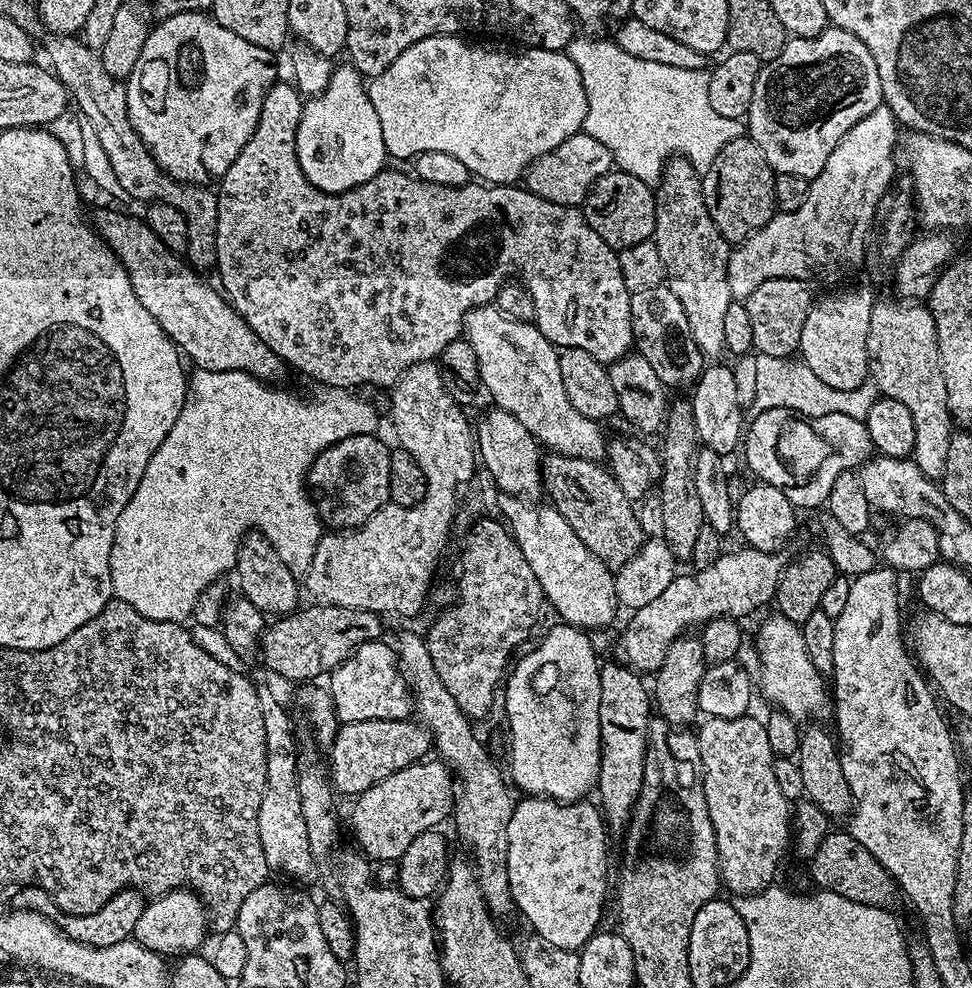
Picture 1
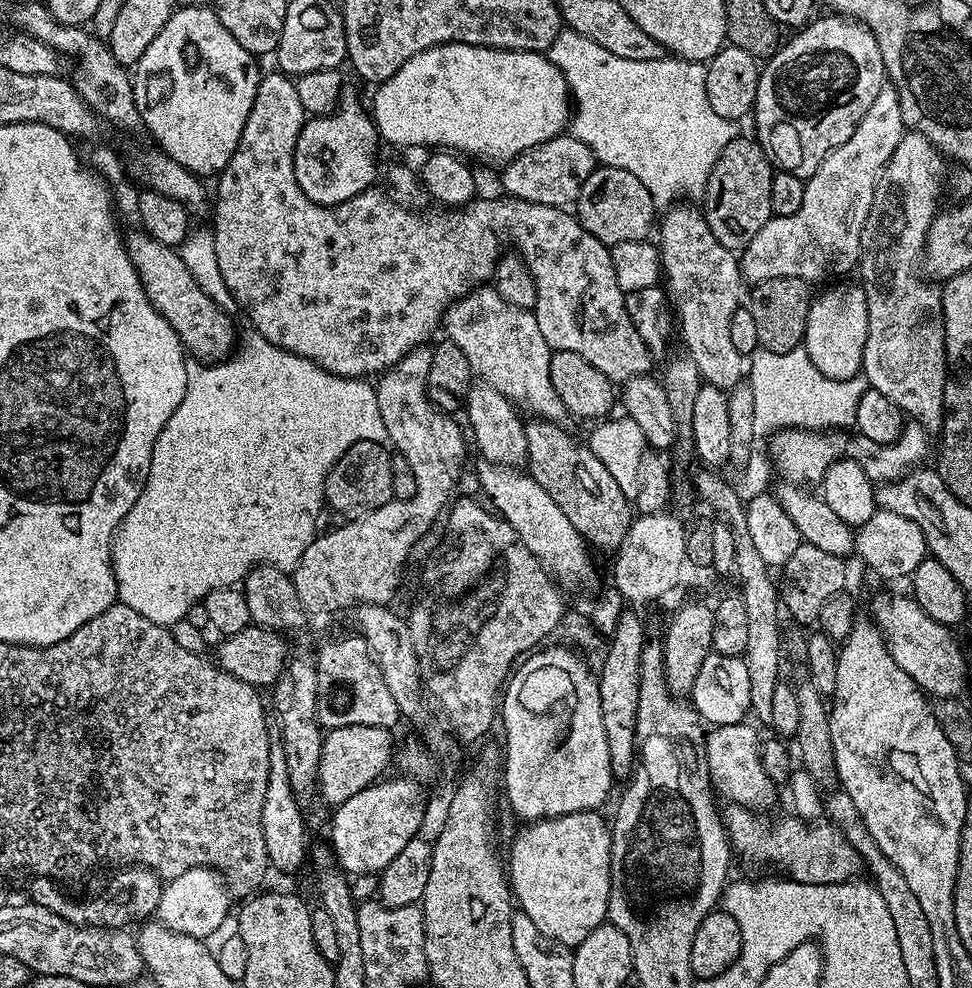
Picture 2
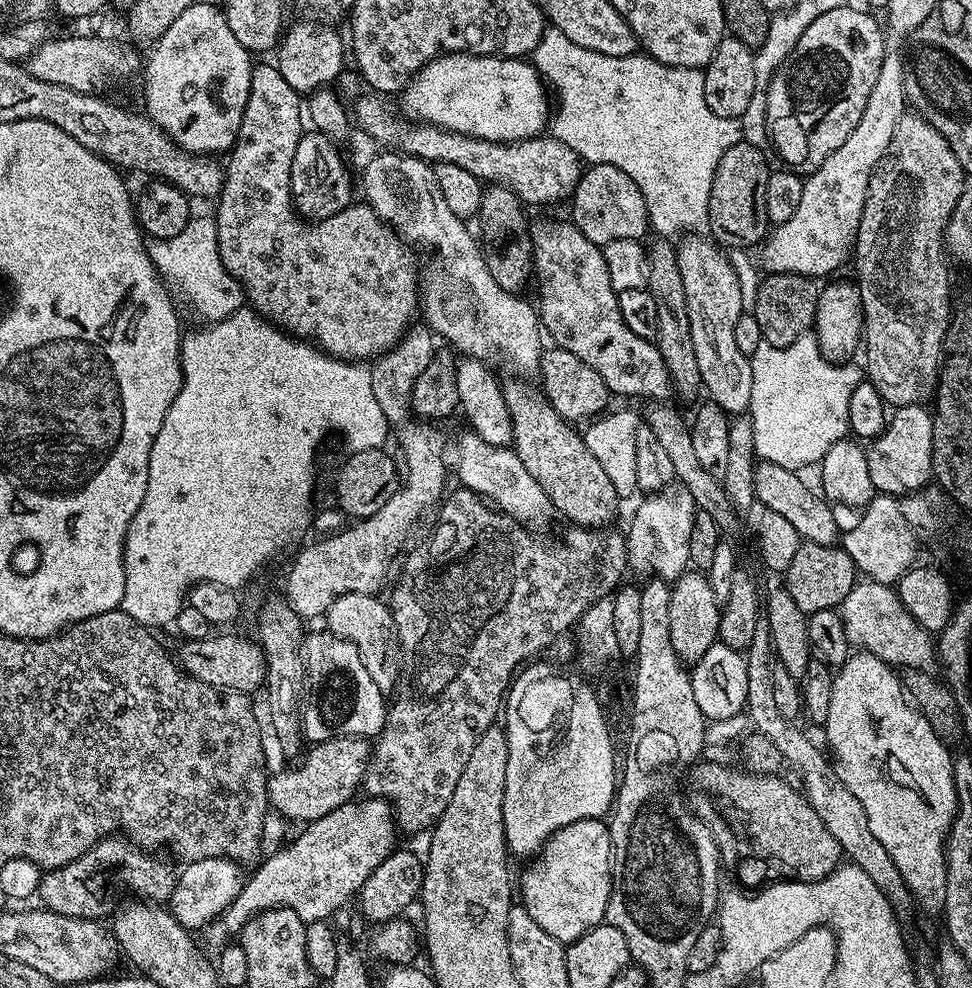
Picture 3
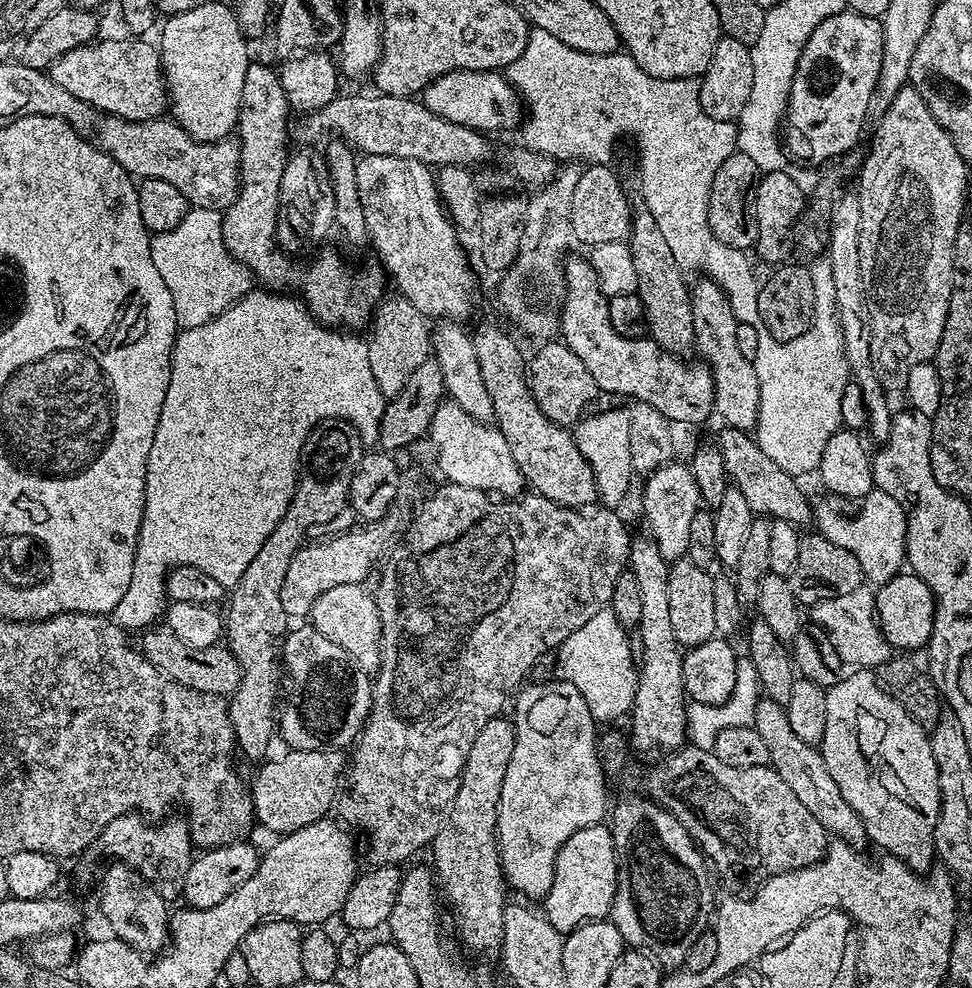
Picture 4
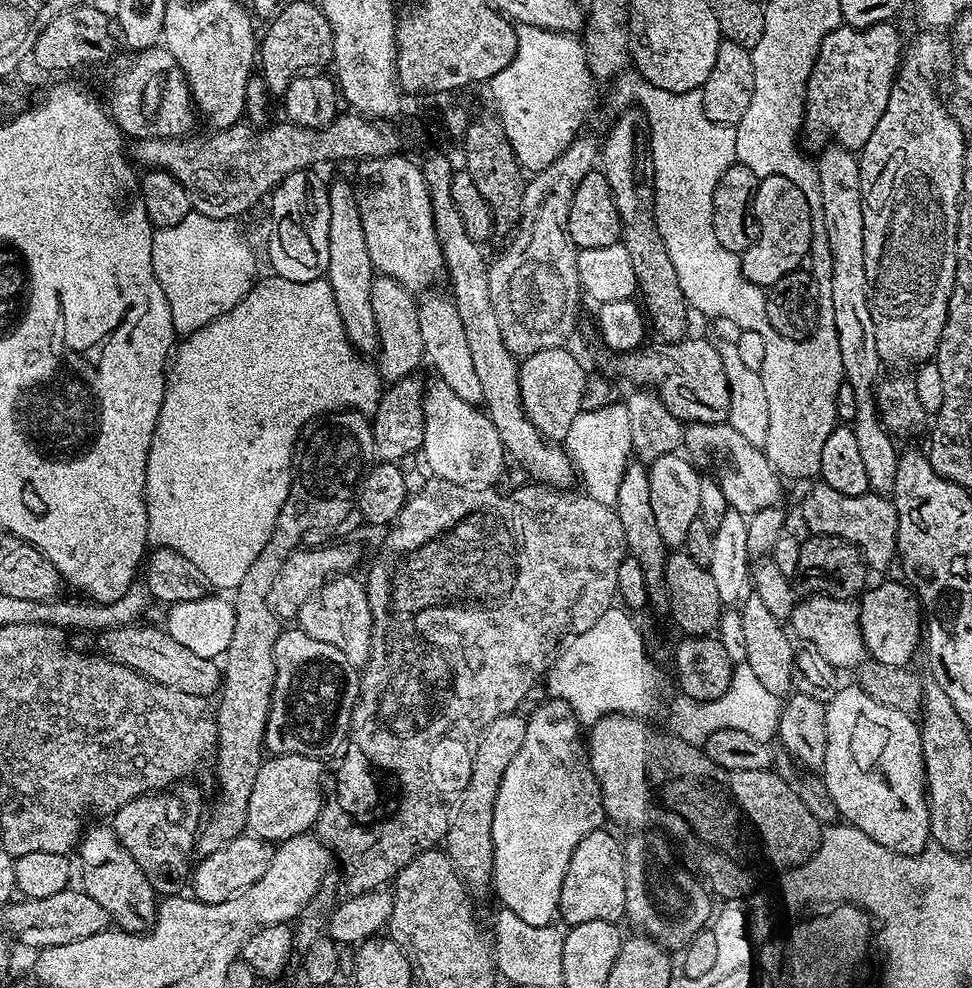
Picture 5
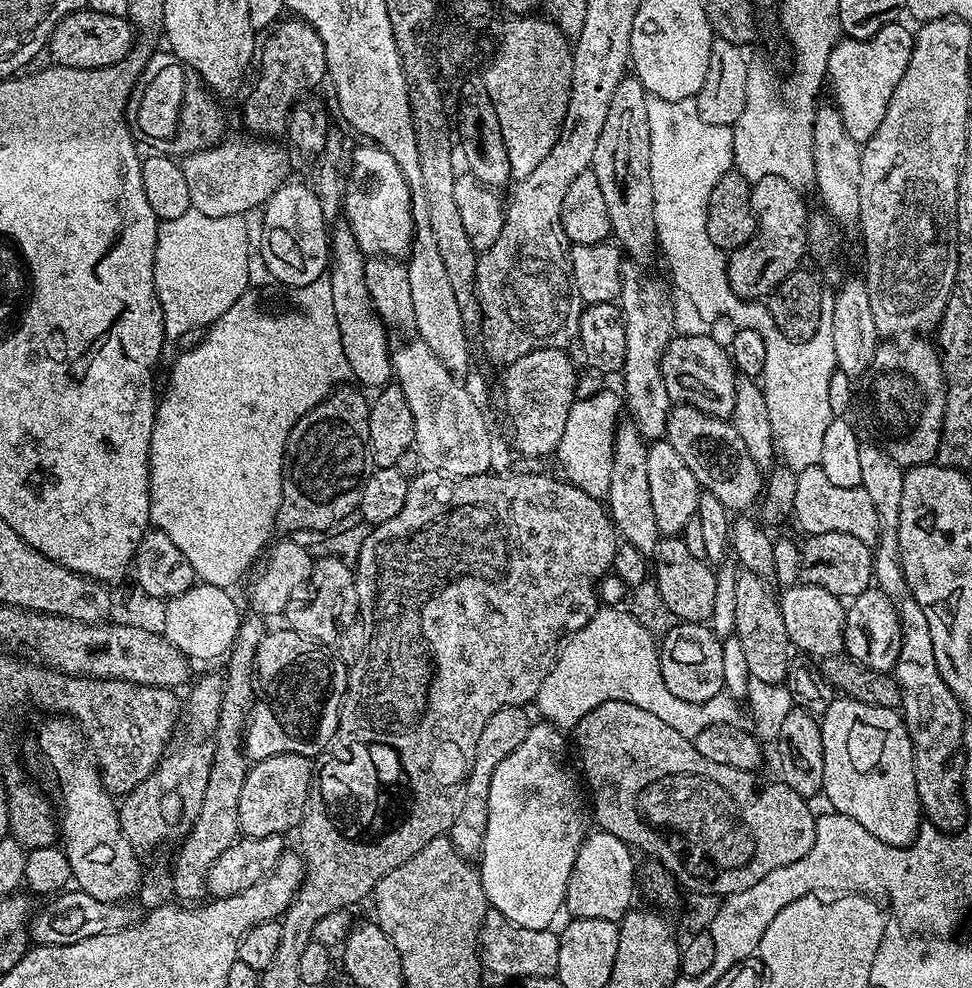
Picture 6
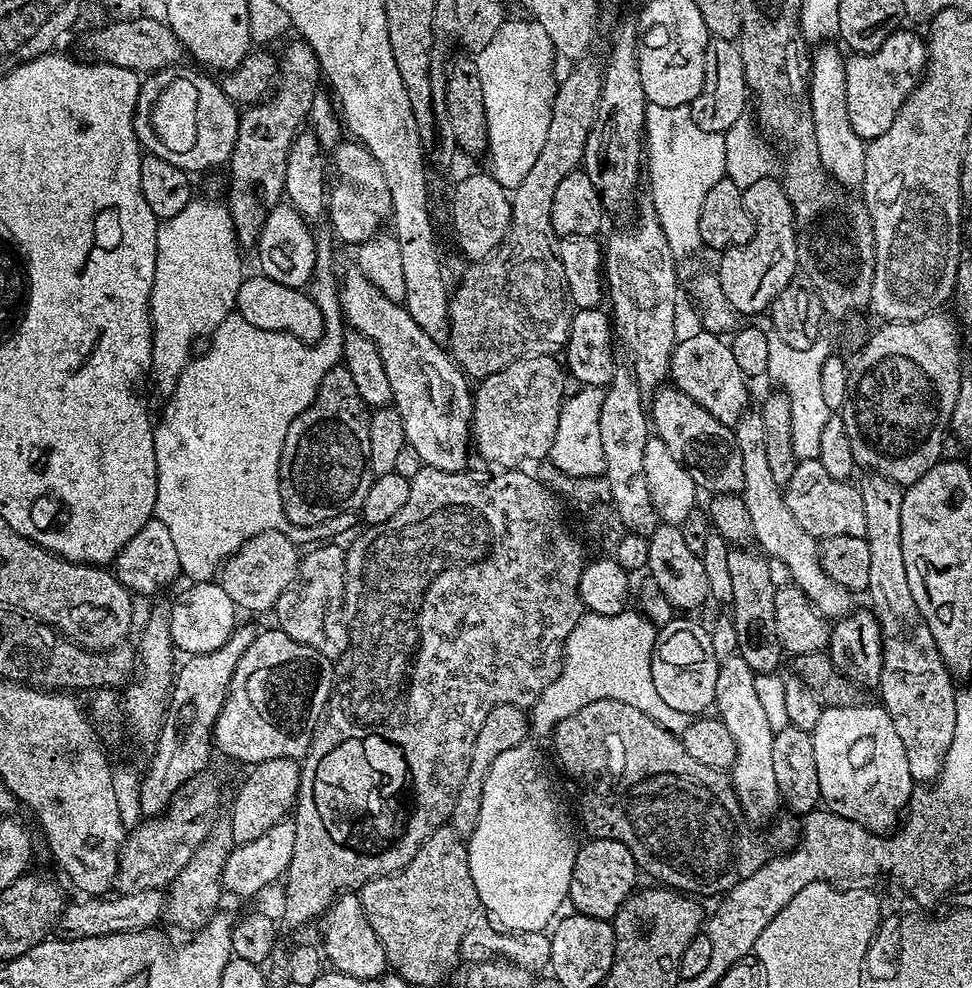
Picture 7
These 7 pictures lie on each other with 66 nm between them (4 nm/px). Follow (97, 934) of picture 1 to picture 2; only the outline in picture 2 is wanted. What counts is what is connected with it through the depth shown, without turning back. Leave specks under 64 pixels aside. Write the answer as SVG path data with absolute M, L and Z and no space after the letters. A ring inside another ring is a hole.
M120 866L104 884L104 889L88 901L71 900L63 892L61 885L46 876L32 876L28 884L27 899L38 906L46 906L58 918L66 918L66 922L77 924L80 928L110 928L128 930L151 921L156 915L156 907L160 901L161 877L149 868L139 866ZM133 924L133 926L131 925Z

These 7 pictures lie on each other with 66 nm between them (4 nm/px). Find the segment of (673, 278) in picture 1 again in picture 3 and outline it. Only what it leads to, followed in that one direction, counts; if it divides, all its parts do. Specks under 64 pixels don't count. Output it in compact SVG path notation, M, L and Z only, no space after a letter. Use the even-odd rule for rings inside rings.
M700 238L681 239L681 244L677 243L675 249L682 287L686 290L686 311L695 357L698 358L701 385L706 394L708 391L707 399L723 412L744 414L751 406L753 379L750 357L738 350L738 342L734 338L734 325L746 312L742 290L738 286L731 259L711 239L696 239Z

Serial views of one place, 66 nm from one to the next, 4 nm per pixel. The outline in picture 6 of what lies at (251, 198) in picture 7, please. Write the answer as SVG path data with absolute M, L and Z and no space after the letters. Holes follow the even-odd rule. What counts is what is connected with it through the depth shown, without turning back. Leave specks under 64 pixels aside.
M299 18L281 19L267 36L268 41L265 44L263 41L258 52L260 77L256 80L256 89L244 100L244 124L257 138L280 138L288 131L293 108L311 93L308 92L311 88L325 83L326 46L322 46L322 38L318 38L316 31Z

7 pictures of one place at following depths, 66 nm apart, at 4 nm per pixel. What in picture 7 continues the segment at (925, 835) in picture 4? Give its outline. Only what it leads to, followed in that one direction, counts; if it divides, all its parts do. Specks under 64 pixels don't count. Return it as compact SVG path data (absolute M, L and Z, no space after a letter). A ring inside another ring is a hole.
M873 704L825 707L810 735L814 742L814 766L818 766L820 798L827 811L858 822L868 832L888 834L901 823L914 781L910 762L906 762L906 746L902 746L890 714L883 706Z

